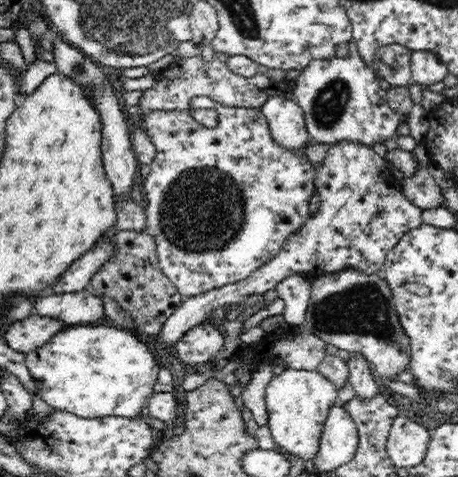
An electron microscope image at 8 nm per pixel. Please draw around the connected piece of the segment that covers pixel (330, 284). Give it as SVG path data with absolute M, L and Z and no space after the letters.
M349 268L313 278L311 298L309 298L303 327L309 333L316 334L325 343L335 345L338 349L347 350L350 353L361 353L367 362L371 362L371 368L375 370L375 374L382 378L397 380L399 372L409 370L411 343L397 316L391 288L381 273L367 274L360 272L357 268Z

